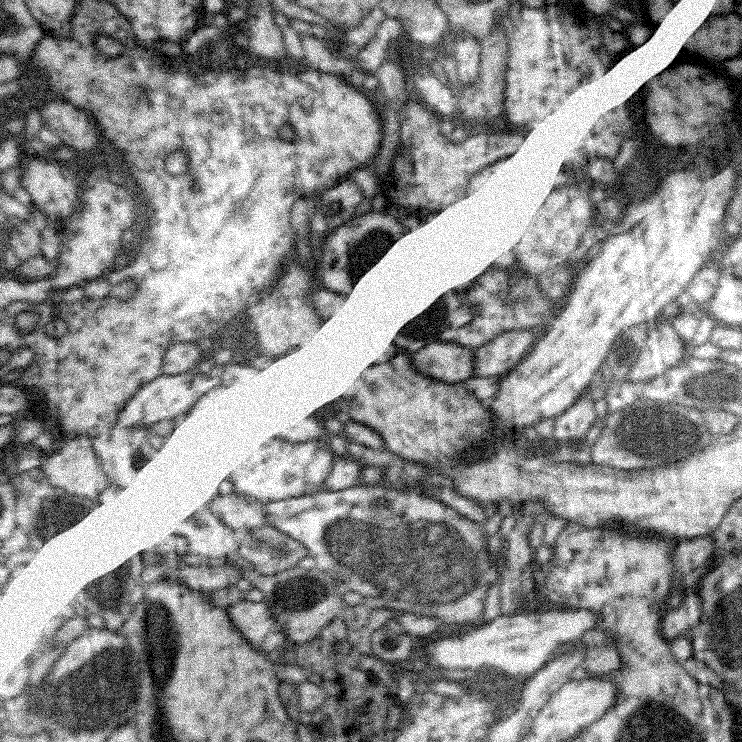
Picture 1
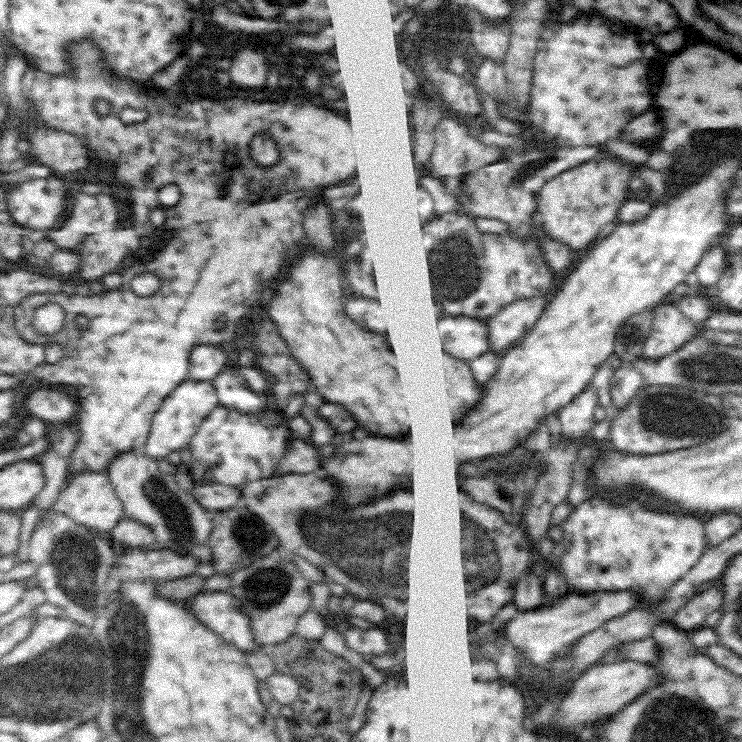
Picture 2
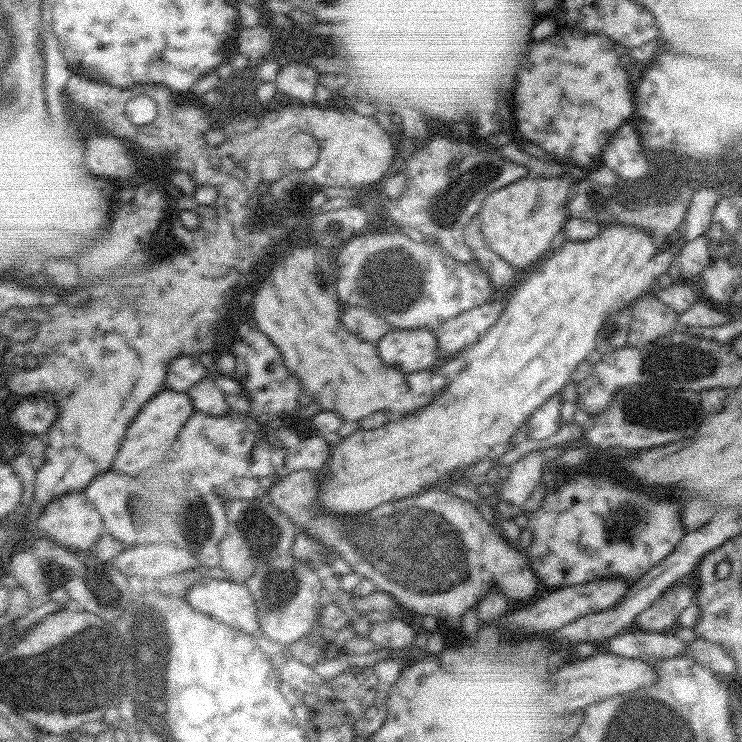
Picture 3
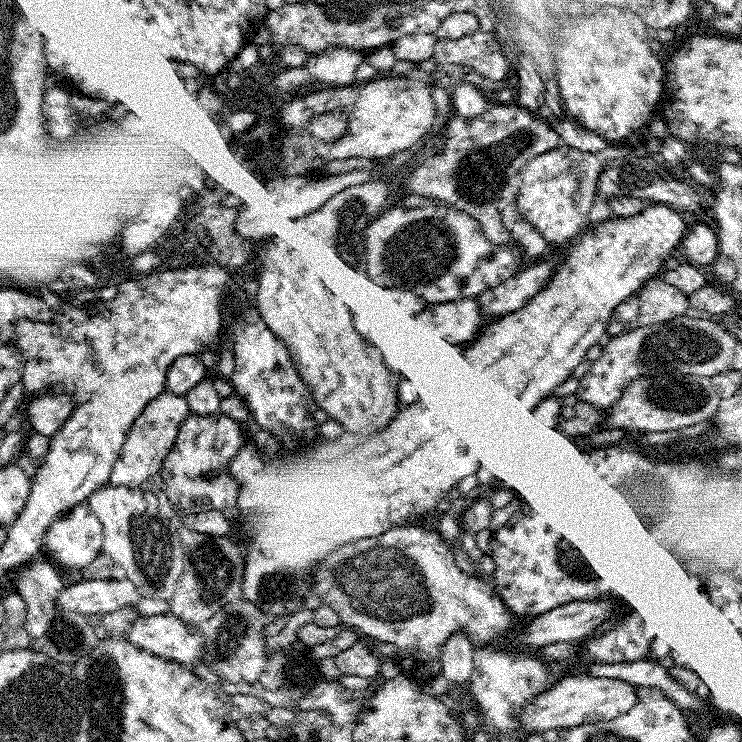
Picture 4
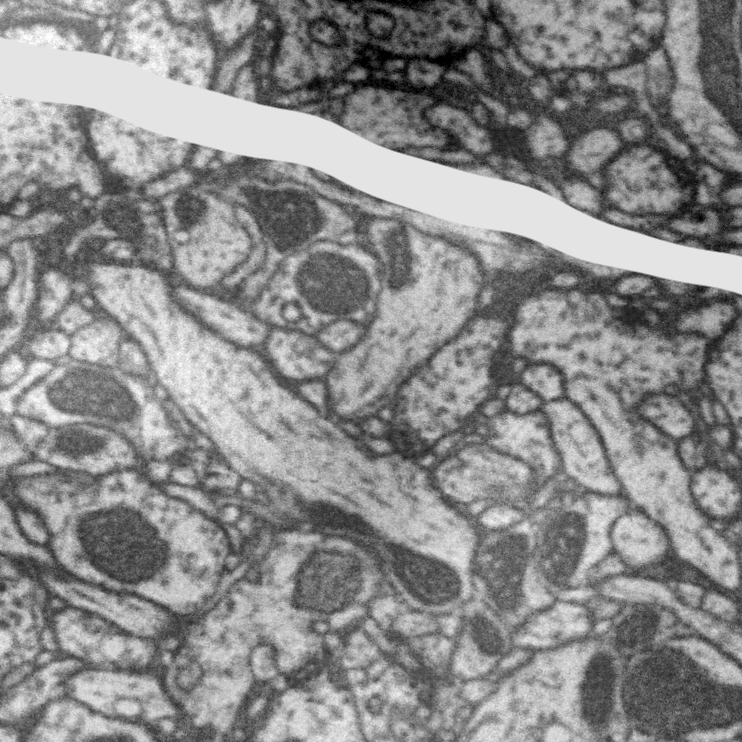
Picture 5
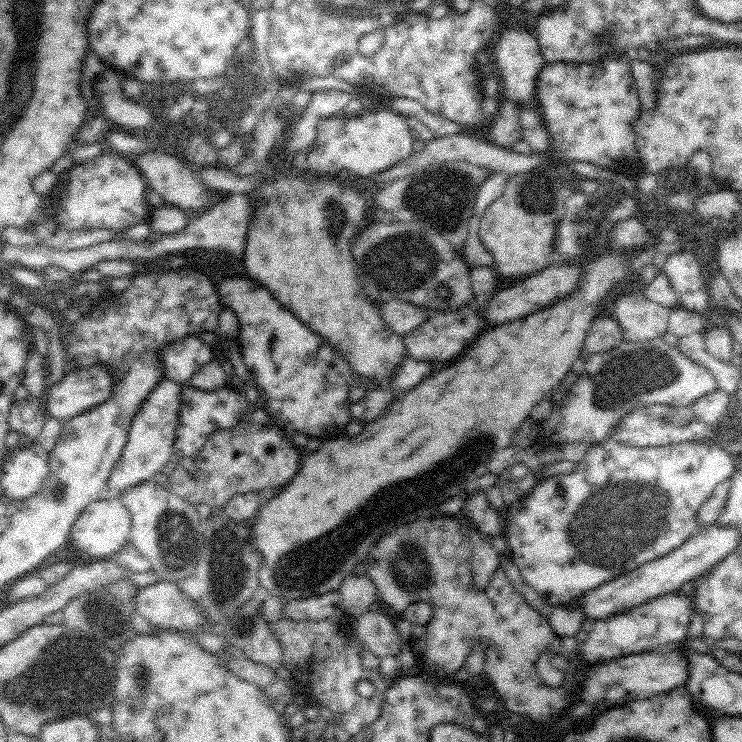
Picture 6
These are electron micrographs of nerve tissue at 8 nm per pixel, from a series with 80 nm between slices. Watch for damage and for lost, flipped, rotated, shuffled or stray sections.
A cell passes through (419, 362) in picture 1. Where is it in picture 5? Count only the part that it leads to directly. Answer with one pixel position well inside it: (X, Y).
(293, 355)

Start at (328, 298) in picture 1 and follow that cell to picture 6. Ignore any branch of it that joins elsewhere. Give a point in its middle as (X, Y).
(403, 317)

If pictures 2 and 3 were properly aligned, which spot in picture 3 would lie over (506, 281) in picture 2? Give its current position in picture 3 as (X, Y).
(448, 296)

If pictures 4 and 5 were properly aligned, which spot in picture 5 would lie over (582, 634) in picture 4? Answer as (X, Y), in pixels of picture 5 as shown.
(137, 631)

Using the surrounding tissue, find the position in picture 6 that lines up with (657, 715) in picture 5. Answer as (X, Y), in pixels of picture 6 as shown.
(80, 701)

